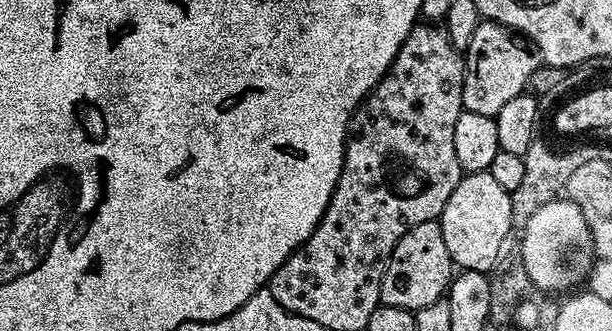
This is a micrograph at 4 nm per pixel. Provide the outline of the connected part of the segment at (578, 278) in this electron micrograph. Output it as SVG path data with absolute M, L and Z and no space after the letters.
M559 198L540 206L523 225L520 238L520 261L531 283L539 290L556 294L582 284L596 261L595 240L580 208L567 198Z

